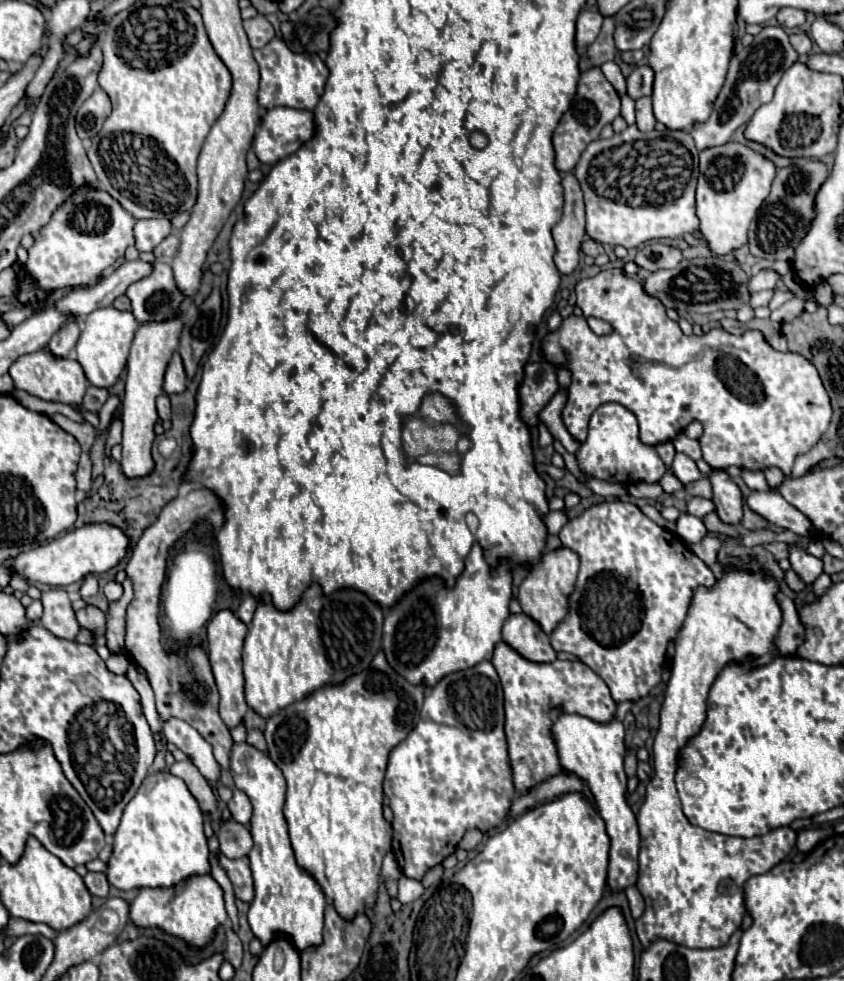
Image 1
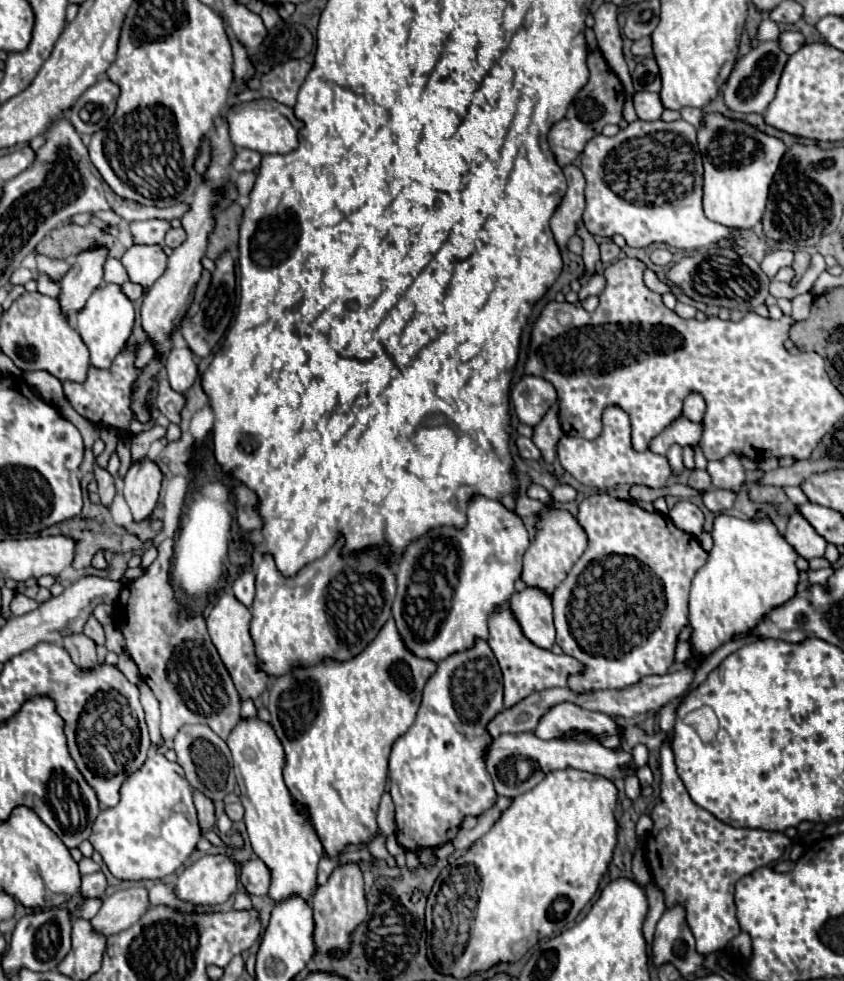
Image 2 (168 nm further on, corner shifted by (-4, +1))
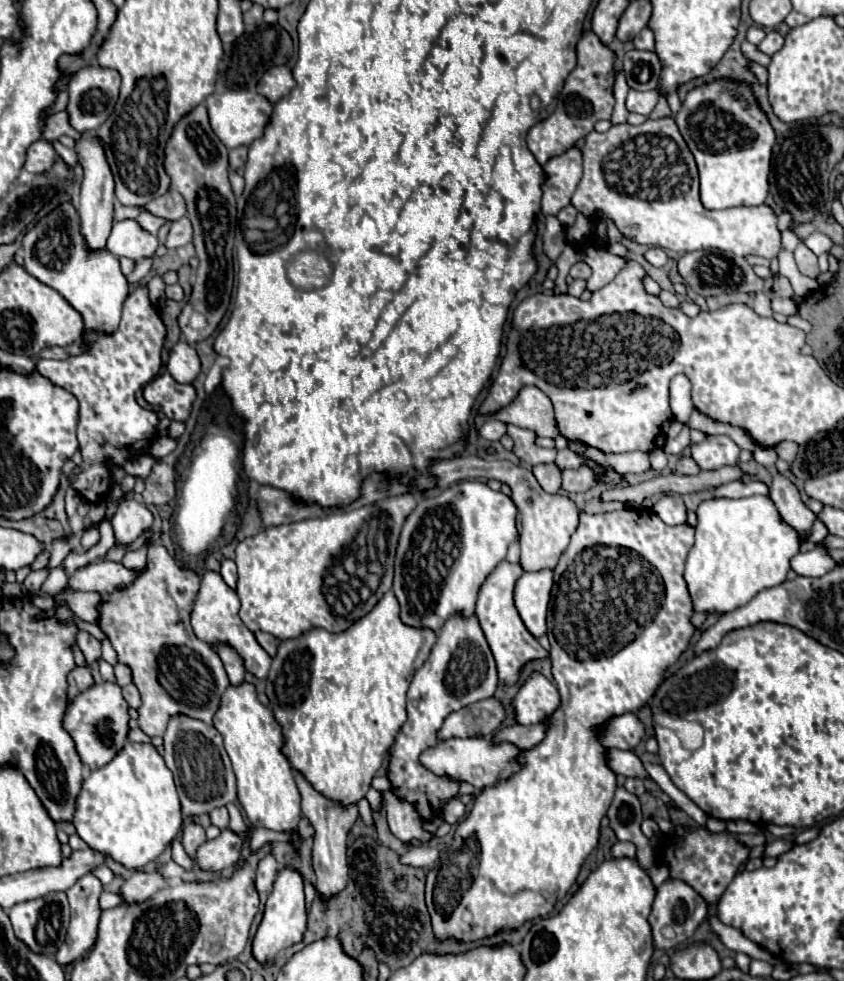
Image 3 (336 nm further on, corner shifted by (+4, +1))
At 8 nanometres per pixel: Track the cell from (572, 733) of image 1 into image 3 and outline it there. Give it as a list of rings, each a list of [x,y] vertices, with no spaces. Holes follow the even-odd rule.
[[[533,673],[513,701],[515,717],[521,725],[547,721],[555,713],[555,709],[559,709],[559,701],[561,697],[557,687],[549,683],[543,675]]]

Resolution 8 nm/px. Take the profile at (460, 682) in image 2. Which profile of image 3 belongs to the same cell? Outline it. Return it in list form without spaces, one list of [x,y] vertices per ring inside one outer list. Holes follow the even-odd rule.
[[[459,615],[447,619],[443,629],[439,631],[439,637],[431,649],[429,659],[415,673],[411,687],[407,691],[409,717],[401,727],[401,731],[397,733],[395,745],[389,755],[389,771],[387,771],[393,793],[403,801],[413,803],[415,811],[423,821],[435,819],[443,811],[443,807],[453,797],[459,795],[461,781],[447,775],[431,773],[427,767],[421,765],[419,761],[421,753],[441,743],[439,737],[435,737],[435,733],[439,733],[439,725],[443,725],[449,713],[493,697],[497,683],[499,681],[497,681],[495,661],[485,641],[485,635],[479,627],[479,621],[475,617],[463,619]]]

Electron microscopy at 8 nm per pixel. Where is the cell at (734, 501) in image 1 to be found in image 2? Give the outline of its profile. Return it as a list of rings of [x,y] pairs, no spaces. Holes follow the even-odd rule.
[[[729,453],[719,461],[709,461],[707,473],[713,479],[713,487],[719,489],[731,489],[739,493],[739,489],[745,485],[745,469],[741,465],[741,455],[737,453]]]

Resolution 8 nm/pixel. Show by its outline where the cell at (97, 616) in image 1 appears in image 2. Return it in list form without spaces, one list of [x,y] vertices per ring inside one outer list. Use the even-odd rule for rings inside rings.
[[[91,615],[89,617],[89,621],[87,621],[87,625],[85,625],[85,631],[83,631],[89,639],[93,639],[97,645],[103,645],[105,643],[105,633],[103,633],[103,627],[101,627],[101,623]]]

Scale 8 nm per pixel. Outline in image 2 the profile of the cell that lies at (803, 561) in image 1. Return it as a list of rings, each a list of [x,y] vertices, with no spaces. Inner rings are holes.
[[[795,511],[789,517],[787,531],[785,531],[785,539],[805,559],[821,557],[825,553],[825,545],[827,545],[827,541],[811,527],[811,523],[799,511]]]

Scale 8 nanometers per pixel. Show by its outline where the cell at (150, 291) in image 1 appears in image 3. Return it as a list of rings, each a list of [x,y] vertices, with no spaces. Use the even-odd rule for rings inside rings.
[[[133,219],[121,221],[113,225],[113,231],[107,239],[107,251],[117,257],[127,257],[131,261],[139,261],[145,257],[155,257],[159,241],[155,235],[143,231]]]

